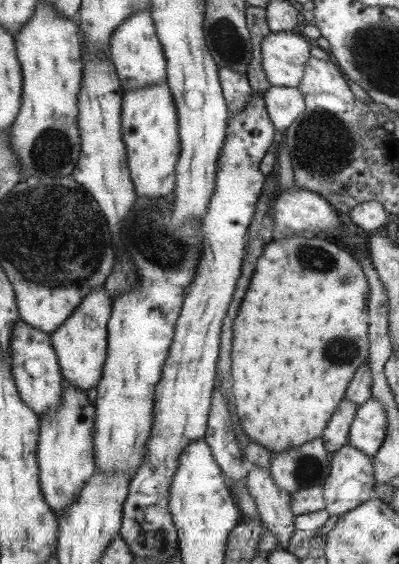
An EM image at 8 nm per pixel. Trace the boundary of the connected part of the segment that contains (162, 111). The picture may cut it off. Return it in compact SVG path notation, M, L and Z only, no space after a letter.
M152 84L139 90L127 90L123 98L121 132L127 153L127 166L138 196L172 197L175 167L180 153L177 109L169 85Z

